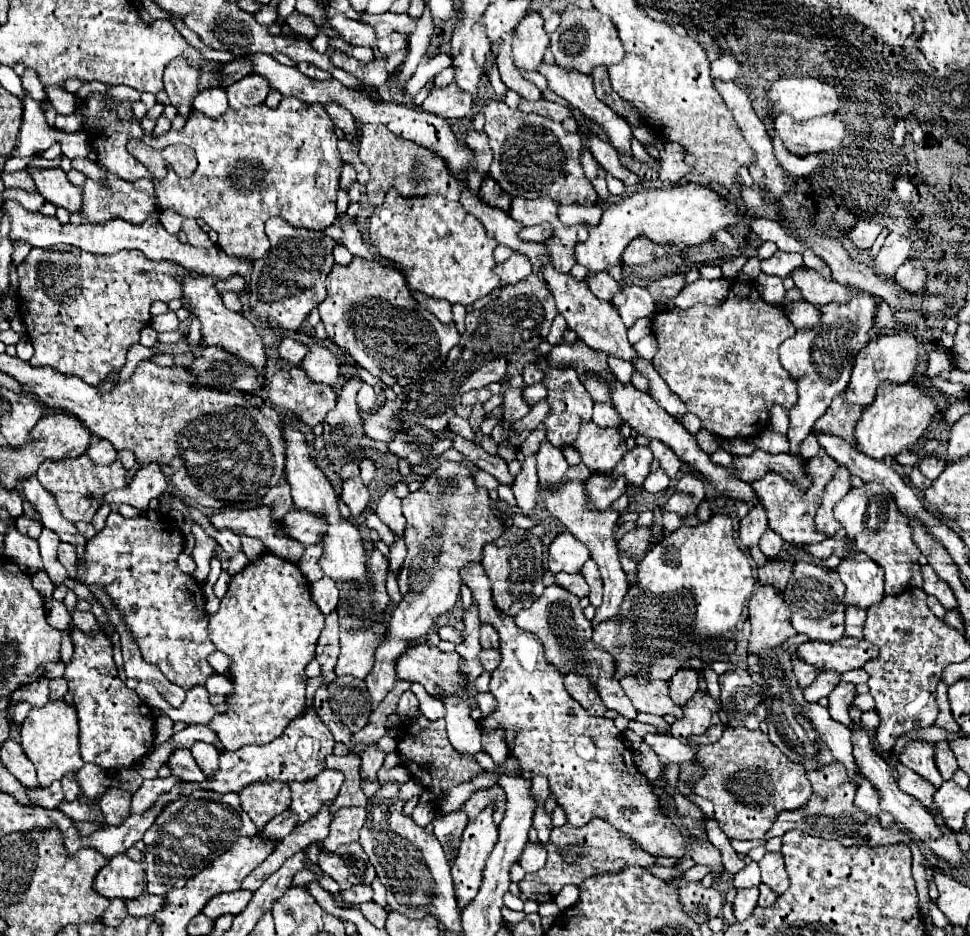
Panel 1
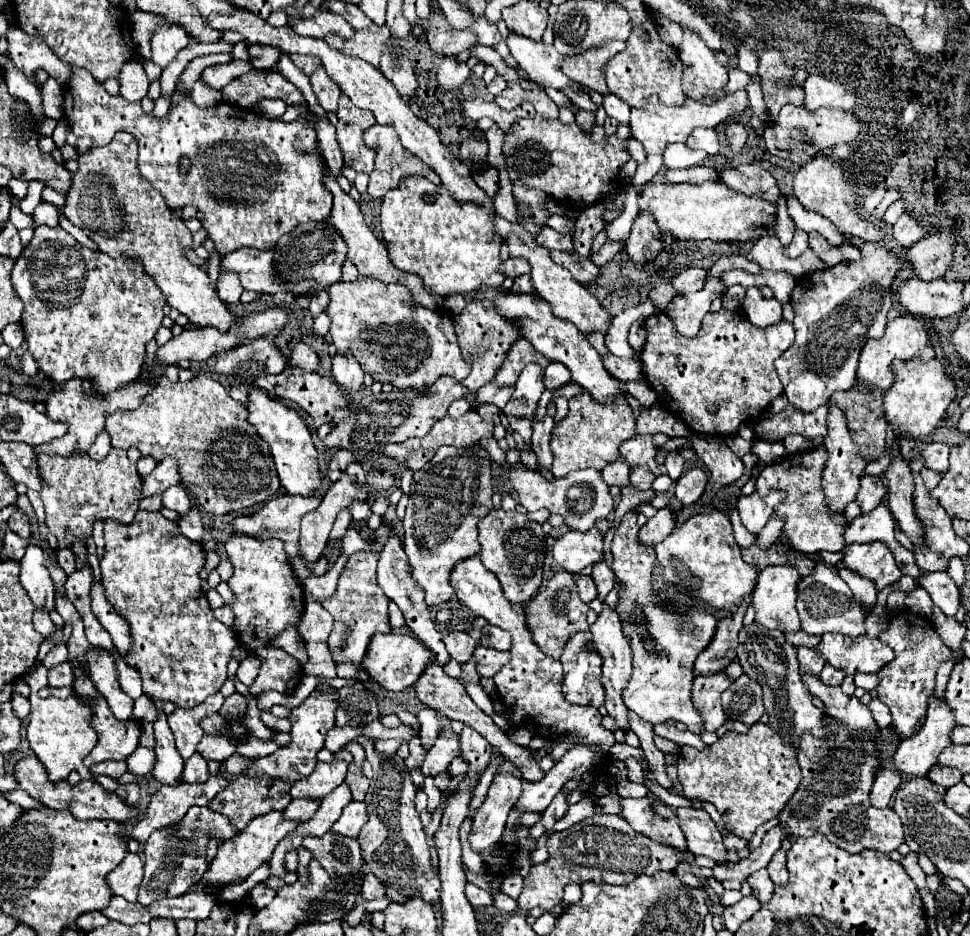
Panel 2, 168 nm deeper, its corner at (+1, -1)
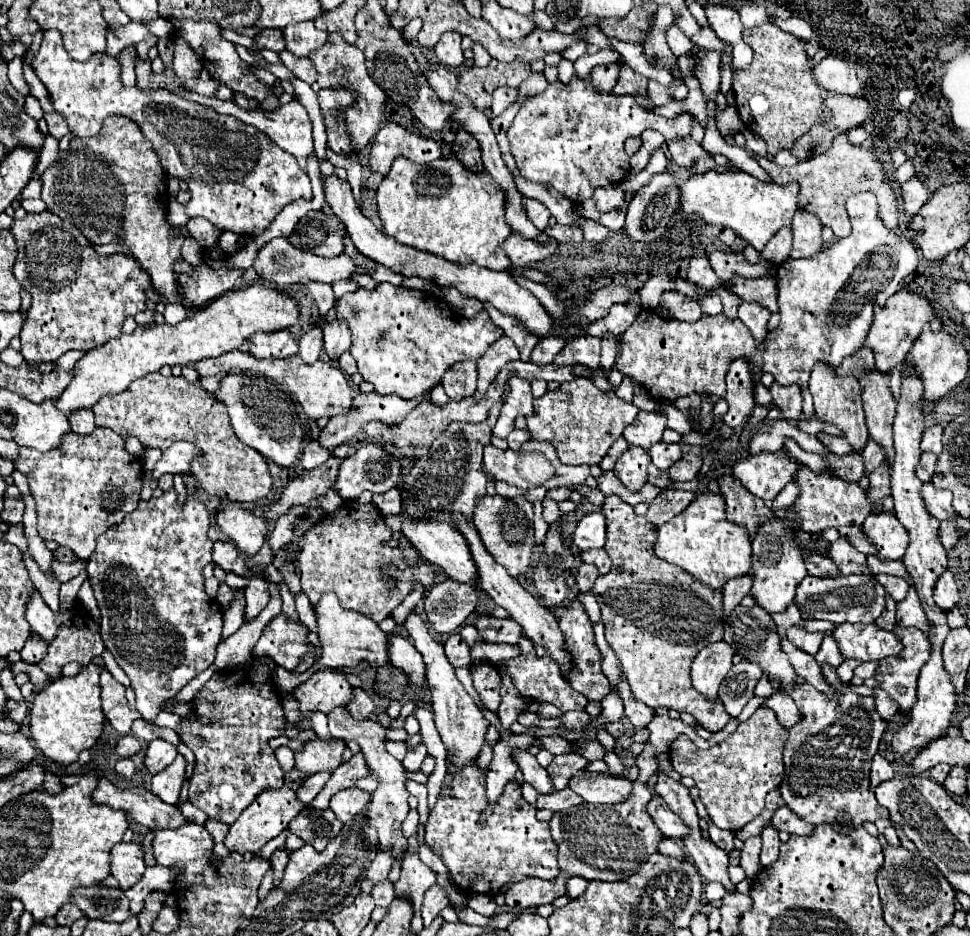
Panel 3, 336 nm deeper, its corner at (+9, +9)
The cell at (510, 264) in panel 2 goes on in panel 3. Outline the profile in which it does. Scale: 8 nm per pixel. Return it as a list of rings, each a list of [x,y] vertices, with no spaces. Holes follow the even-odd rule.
[[[511,233],[505,243],[505,253],[511,257],[511,263],[515,267],[521,267],[521,265],[527,265],[527,263],[533,263],[533,261],[543,261],[545,257],[553,255],[559,247],[557,241],[549,241],[549,243],[541,243],[537,239],[525,239],[523,235],[517,235],[517,233]]]

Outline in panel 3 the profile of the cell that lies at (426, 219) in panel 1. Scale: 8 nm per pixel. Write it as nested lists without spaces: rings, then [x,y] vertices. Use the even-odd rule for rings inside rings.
[[[453,155],[427,165],[397,157],[377,189],[377,205],[383,233],[401,245],[429,251],[457,265],[477,263],[493,271],[511,267],[501,247],[511,233],[505,221],[505,191],[493,183],[487,171],[473,173]]]

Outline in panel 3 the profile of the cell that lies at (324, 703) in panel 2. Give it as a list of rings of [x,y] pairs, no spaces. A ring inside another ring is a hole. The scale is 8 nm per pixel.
[[[315,671],[305,683],[293,689],[293,695],[299,701],[303,719],[307,719],[311,711],[329,713],[339,705],[351,703],[353,687],[343,671]]]

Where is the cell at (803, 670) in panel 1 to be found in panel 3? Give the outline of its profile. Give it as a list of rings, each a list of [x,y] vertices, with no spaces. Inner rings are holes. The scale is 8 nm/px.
[[[789,627],[789,629],[787,629],[787,639],[789,639],[795,647],[803,649],[803,651],[809,653],[809,655],[815,655],[815,653],[819,651],[823,637],[825,637],[823,633],[809,633],[809,631],[803,631],[801,627]]]

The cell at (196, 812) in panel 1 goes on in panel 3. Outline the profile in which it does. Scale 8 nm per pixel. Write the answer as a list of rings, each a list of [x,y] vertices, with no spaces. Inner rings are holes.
[[[163,865],[147,867],[145,875],[131,889],[125,891],[125,897],[131,903],[131,913],[139,915],[147,895],[151,891],[169,891],[175,885],[175,879],[179,875],[181,875],[179,869],[169,869],[169,867],[163,867]]]

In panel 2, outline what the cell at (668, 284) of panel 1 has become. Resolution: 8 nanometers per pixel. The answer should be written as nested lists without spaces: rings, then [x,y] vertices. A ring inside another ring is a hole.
[[[685,269],[683,273],[671,279],[671,285],[679,295],[685,295],[699,291],[705,285],[705,277],[707,277],[705,269]]]

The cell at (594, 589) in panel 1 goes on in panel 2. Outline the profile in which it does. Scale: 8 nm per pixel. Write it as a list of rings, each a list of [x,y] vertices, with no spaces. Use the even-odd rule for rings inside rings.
[[[595,563],[595,565],[593,565],[591,579],[595,581],[597,591],[599,591],[599,599],[603,601],[603,599],[607,597],[607,593],[613,589],[613,583],[615,583],[615,575],[613,575],[613,571],[611,571],[605,563]]]

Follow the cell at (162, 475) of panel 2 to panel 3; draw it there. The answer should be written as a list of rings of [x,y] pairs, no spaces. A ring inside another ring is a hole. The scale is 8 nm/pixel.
[[[177,441],[173,443],[169,449],[163,451],[161,459],[155,463],[153,469],[153,477],[159,479],[165,473],[189,473],[189,465],[191,459],[195,459],[197,455],[201,455],[201,451],[197,451],[197,447],[193,447],[193,443],[187,441]]]

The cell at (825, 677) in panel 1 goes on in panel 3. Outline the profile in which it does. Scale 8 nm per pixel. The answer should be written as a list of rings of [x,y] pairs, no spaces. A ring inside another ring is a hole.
[[[825,635],[823,643],[821,643],[821,649],[815,655],[815,659],[817,659],[819,665],[827,663],[827,665],[833,665],[833,667],[839,667],[845,661],[841,651],[839,651],[839,647],[837,647],[837,641],[831,635]]]

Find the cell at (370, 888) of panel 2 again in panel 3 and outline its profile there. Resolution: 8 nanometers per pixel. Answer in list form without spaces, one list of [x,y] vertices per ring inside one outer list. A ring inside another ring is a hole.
[[[379,851],[377,857],[373,859],[371,867],[369,867],[369,879],[373,883],[379,883],[379,881],[385,881],[387,879],[387,873],[391,871],[393,867],[393,851]]]

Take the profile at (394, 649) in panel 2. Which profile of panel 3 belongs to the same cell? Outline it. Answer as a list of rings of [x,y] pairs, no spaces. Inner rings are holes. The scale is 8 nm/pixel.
[[[331,591],[319,599],[317,607],[313,607],[313,613],[315,613],[317,627],[319,627],[317,635],[319,635],[319,643],[323,647],[323,657],[319,659],[319,663],[314,664],[305,673],[294,673],[278,666],[274,673],[274,681],[284,691],[291,693],[292,689],[307,681],[315,671],[322,669],[333,669],[333,667],[355,669],[359,663],[367,663],[371,667],[389,665],[389,661],[387,661],[387,639],[389,639],[389,635],[383,633],[373,619],[369,619],[357,611],[345,611],[339,605],[337,595],[333,595]]]

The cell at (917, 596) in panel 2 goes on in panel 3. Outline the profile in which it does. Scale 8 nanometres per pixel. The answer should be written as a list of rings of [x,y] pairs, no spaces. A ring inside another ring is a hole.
[[[877,575],[877,581],[885,587],[885,591],[895,599],[895,601],[901,601],[905,599],[907,595],[907,581],[903,577],[893,577],[893,575]]]

